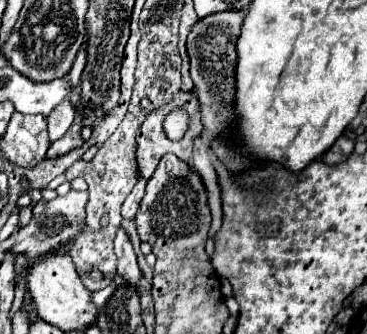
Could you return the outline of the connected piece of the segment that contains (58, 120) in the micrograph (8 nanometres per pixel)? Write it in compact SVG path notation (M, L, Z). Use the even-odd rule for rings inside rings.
M69 100L57 105L47 117L48 135L51 142L62 137L70 128L75 117L75 111Z

